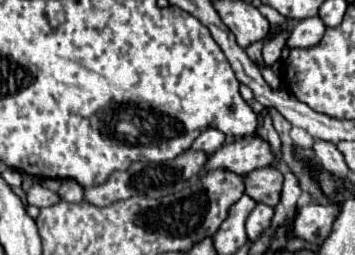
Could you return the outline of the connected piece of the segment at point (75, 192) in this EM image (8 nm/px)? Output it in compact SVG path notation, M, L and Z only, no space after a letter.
M63 179L61 189L59 189L59 197L69 203L81 203L83 201L83 187L73 179Z

